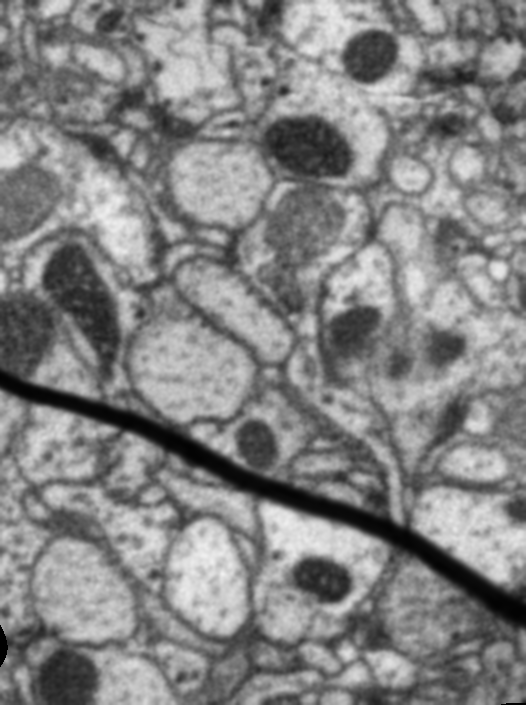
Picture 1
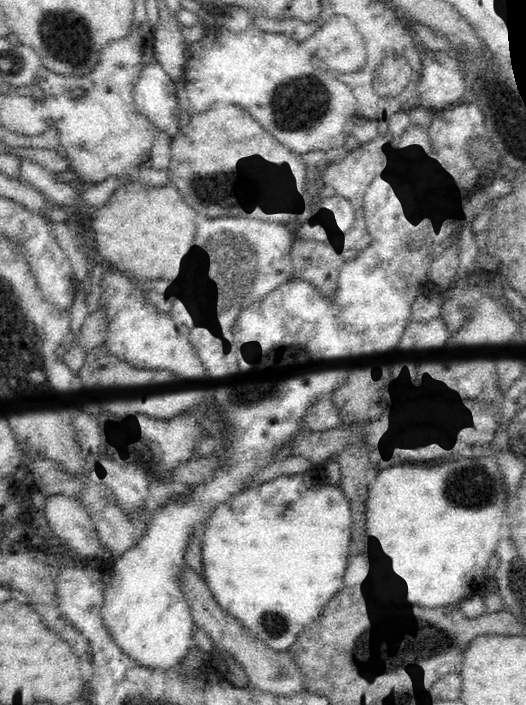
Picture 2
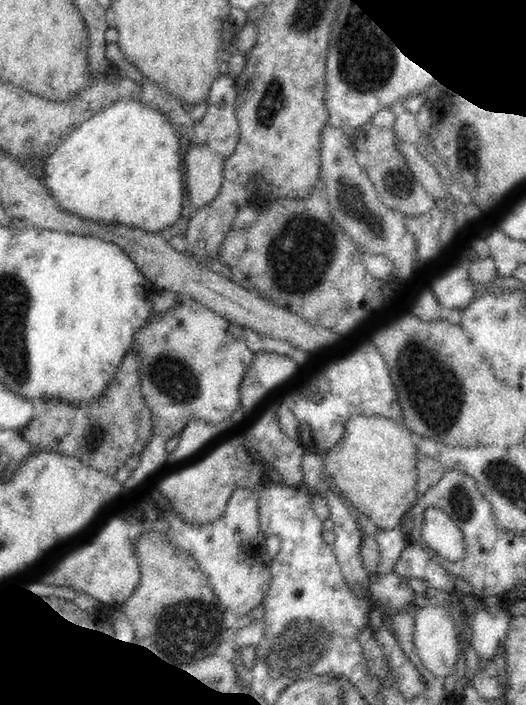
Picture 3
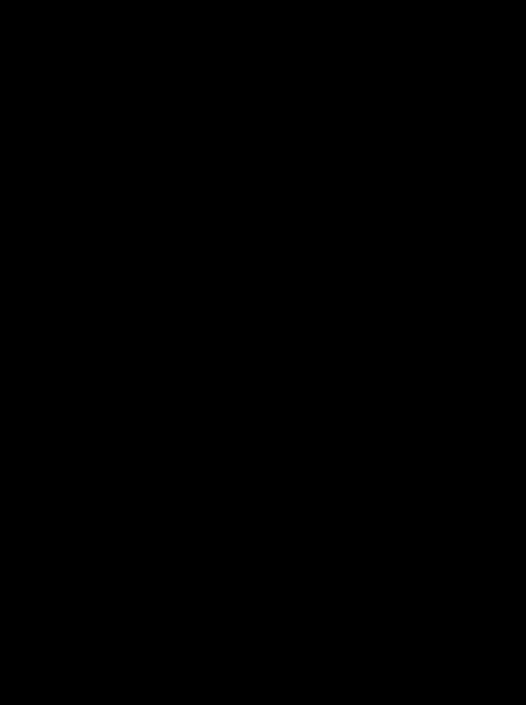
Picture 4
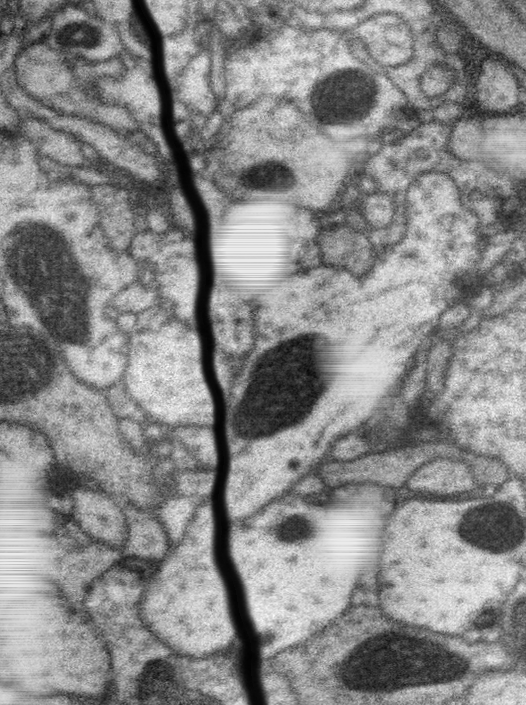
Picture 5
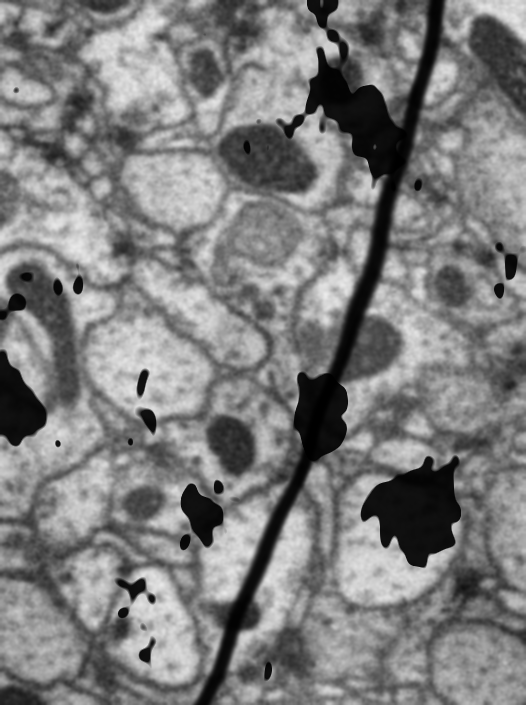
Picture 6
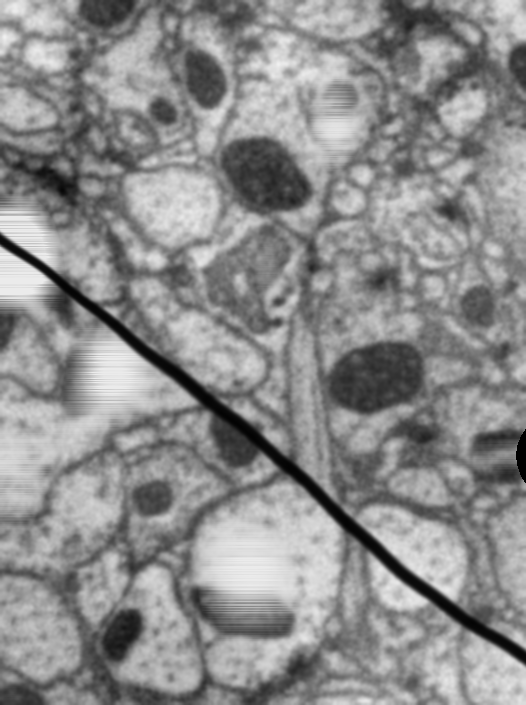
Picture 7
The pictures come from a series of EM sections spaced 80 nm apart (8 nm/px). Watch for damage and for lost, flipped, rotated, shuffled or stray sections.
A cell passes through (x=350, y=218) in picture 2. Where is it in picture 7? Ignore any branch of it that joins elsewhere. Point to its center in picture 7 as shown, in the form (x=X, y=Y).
(x=348, y=201)

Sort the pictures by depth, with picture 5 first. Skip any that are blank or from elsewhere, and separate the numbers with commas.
5, 2, 1, 6, 7, 3

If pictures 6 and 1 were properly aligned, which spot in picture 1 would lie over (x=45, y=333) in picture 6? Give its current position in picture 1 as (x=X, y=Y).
(x=84, y=332)

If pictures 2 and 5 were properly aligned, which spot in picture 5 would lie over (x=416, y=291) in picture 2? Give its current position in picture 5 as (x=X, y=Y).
(x=447, y=286)

